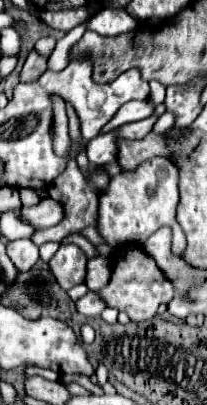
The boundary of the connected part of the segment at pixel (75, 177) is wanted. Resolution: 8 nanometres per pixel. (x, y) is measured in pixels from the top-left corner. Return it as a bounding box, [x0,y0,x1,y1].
[31,157,97,245]

